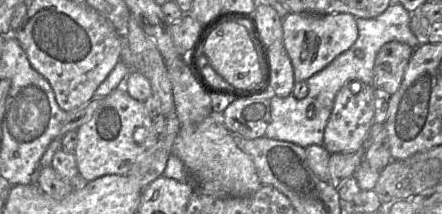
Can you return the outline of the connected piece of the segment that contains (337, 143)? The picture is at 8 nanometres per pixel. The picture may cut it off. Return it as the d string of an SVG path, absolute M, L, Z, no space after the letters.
M352 81L344 85L337 93L334 107L324 131L324 147L330 154L349 154L360 150L373 125L375 98L373 84Z

